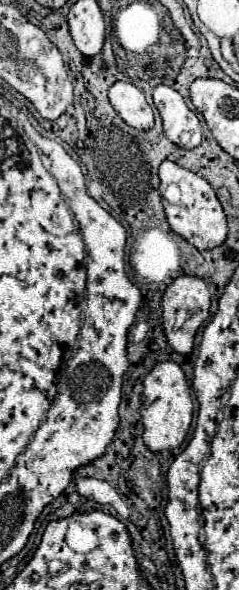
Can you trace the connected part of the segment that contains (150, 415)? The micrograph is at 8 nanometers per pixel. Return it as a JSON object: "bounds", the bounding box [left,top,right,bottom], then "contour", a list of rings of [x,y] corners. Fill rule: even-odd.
{"bounds":[141,362,195,452],"contour":[[[161,362],[157,364],[143,380],[143,406],[141,406],[141,418],[143,418],[143,442],[151,452],[163,452],[171,448],[179,448],[191,428],[195,402],[191,396],[191,388],[187,384],[187,378],[179,364],[175,362]]]}

